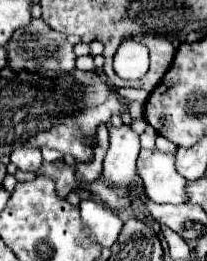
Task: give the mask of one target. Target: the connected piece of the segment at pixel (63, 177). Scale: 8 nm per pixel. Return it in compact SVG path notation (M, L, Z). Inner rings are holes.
M45 162L39 170L37 170L37 174L45 174L45 176L51 176L51 178L55 178L55 182L57 182L57 192L59 192L59 196L61 198L65 198L69 192L73 192L73 190L77 190L79 186L75 186L75 182L77 182L77 178L75 178L75 166L69 166L69 164L65 164L65 162Z

